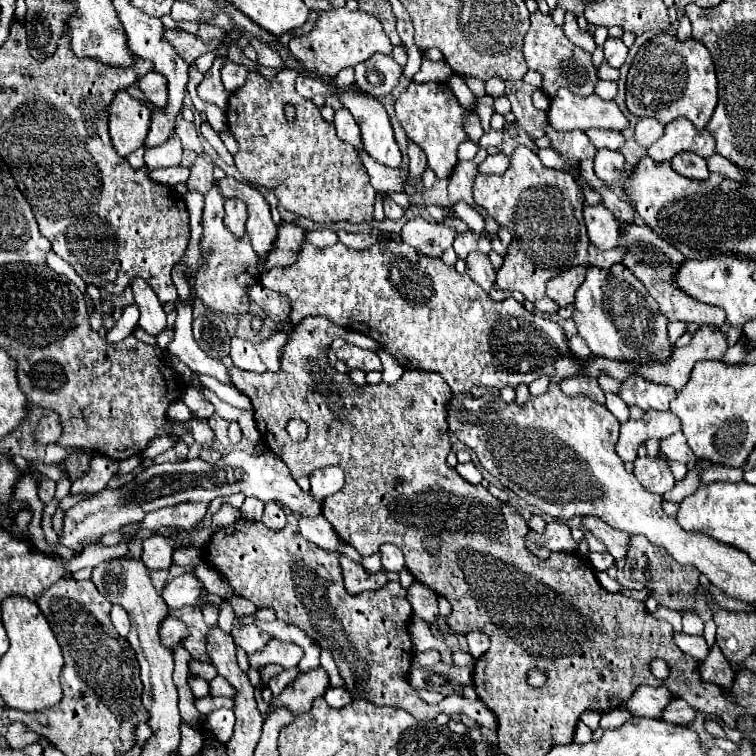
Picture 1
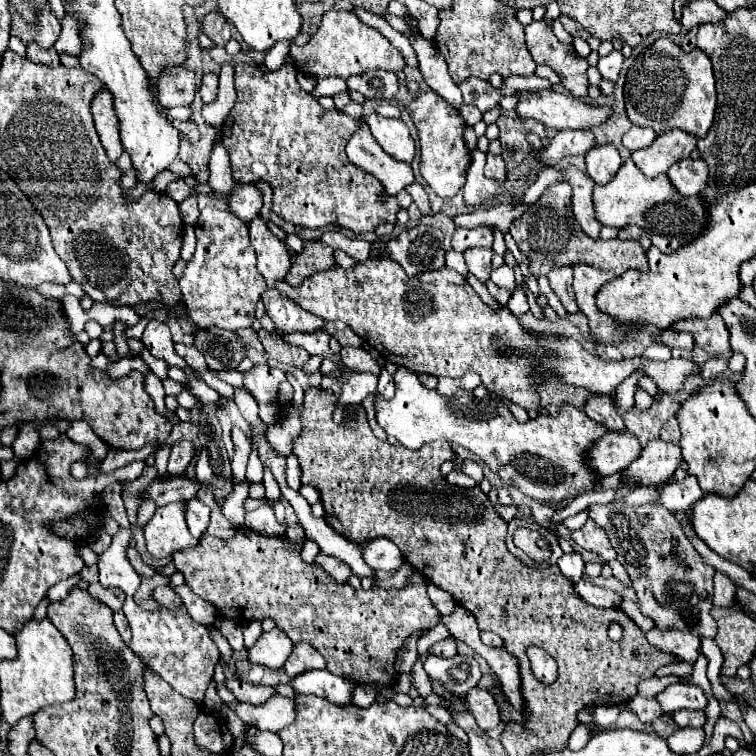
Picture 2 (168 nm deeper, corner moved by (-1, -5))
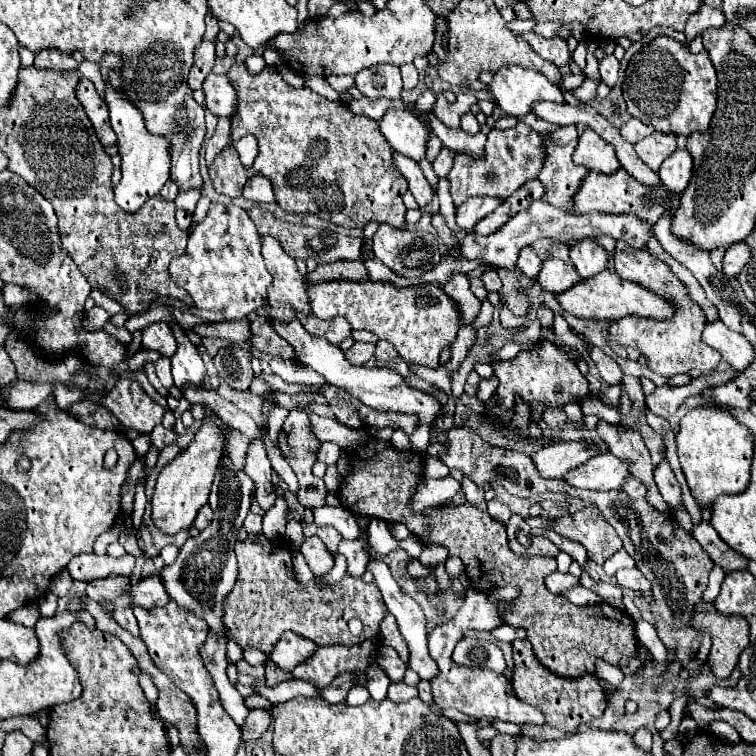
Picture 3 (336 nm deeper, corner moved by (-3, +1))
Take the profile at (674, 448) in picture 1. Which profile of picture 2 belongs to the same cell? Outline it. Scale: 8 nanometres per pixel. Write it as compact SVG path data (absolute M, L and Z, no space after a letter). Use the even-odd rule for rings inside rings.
M651 440L643 448L641 456L633 460L627 470L623 470L623 474L627 476L627 484L639 482L641 486L651 486L671 478L681 462L681 448L677 444Z

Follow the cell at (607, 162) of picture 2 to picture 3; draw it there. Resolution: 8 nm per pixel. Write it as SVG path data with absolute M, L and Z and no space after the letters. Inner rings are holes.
M585 128L579 136L577 148L573 152L573 162L599 174L613 174L619 170L619 160L613 146L599 138L593 128Z

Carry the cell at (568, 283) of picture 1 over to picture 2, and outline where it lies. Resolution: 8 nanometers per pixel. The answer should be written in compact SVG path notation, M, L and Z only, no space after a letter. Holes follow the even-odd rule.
M559 268L559 270L551 270L547 274L549 278L549 286L551 290L557 294L557 298L561 300L561 304L565 306L565 310L569 314L577 312L577 302L573 300L573 268Z

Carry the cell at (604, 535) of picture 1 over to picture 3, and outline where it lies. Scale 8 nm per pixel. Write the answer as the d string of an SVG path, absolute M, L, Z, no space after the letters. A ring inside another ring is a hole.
M585 506L583 510L575 514L567 514L561 518L555 518L551 522L551 528L575 542L581 542L587 550L587 558L595 564L603 564L613 552L621 548L621 540L613 526L603 518L601 510L597 506Z

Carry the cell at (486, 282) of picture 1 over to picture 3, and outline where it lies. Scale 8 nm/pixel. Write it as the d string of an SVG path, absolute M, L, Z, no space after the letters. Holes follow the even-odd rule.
M541 198L541 200L535 200L527 210L523 210L515 218L511 218L511 222L507 222L507 226L503 226L503 230L497 230L495 234L489 234L489 236L483 236L477 232L467 234L461 244L461 252L463 252L463 258L467 258L467 260L481 258L499 268L515 270L519 250L525 246L531 246L535 240L547 238L547 240L555 240L561 244L569 244L573 240L581 240L587 236L601 236L601 234L607 234L615 240L623 238L633 248L645 248L645 244L651 236L651 226L645 220L641 220L637 214L603 214L603 212L571 214L571 212L551 206L549 202L545 202Z

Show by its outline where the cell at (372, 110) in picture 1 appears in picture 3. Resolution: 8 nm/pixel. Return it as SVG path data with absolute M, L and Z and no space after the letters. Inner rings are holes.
M389 110L379 120L379 128L395 152L415 162L425 156L429 130L415 114L405 110Z

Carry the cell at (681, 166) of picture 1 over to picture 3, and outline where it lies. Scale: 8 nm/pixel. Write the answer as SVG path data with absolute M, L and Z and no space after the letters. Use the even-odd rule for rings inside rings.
M675 150L659 168L661 182L675 194L681 194L687 188L687 182L691 178L693 170L693 158L687 150Z

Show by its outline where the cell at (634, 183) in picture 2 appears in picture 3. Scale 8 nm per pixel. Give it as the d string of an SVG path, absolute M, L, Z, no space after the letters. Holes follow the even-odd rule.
M619 168L615 174L595 174L589 170L585 178L581 180L579 190L573 196L573 212L583 214L583 212L605 212L605 214L625 214L625 212L635 212L639 218L647 218L647 222L655 224L659 214L663 214L663 194L667 194L667 206L675 210L679 206L679 196L671 194L665 186L659 186L659 190L651 190L651 186L643 186L641 182L635 182L623 168Z

